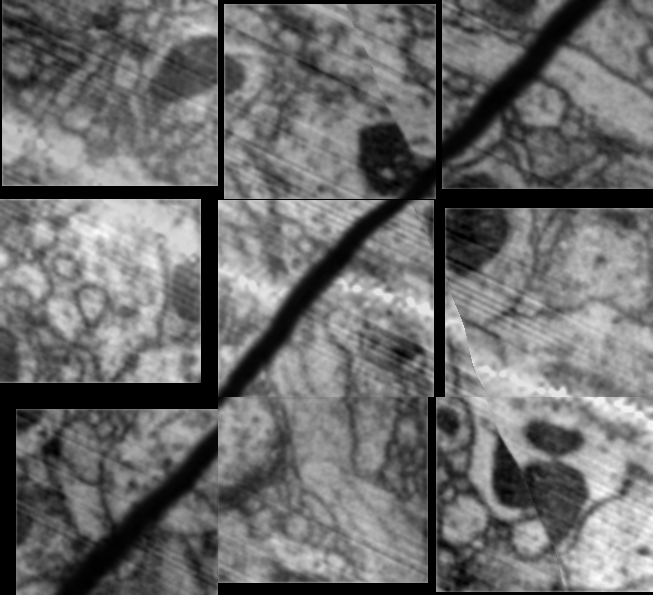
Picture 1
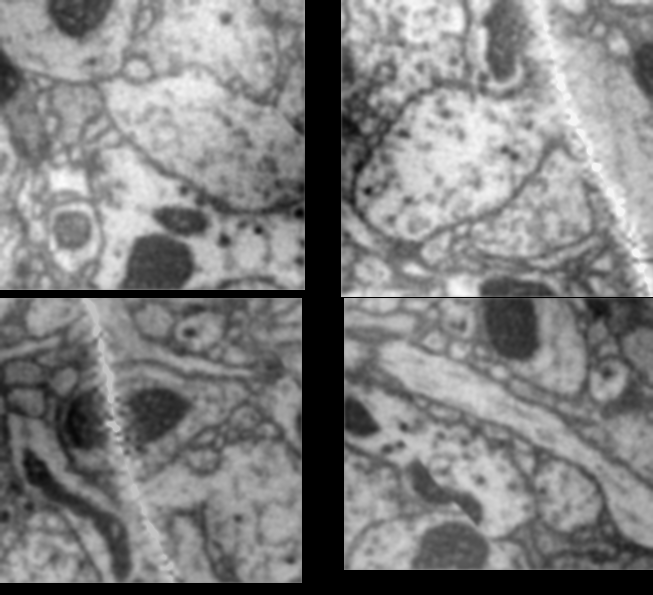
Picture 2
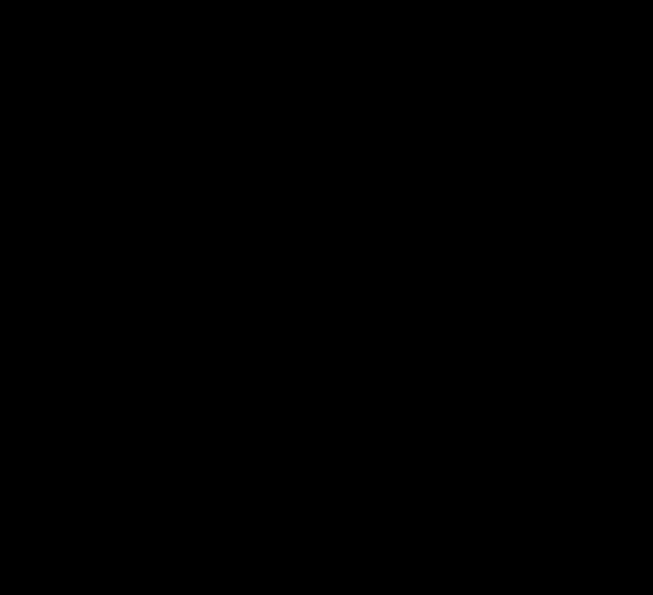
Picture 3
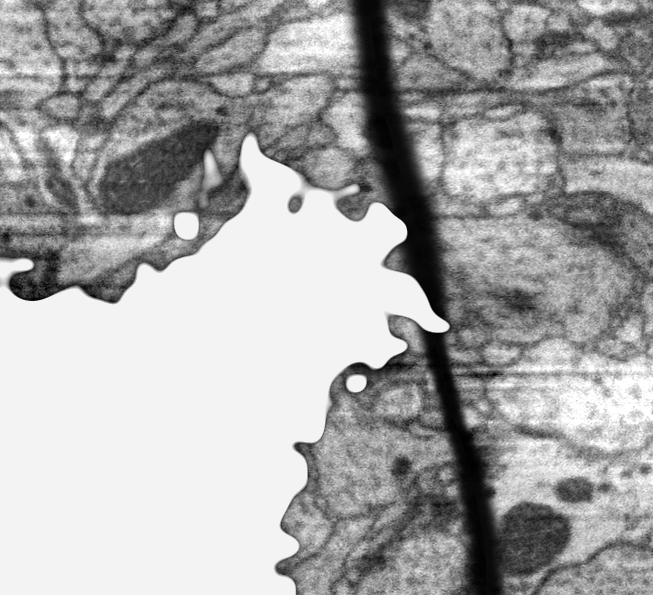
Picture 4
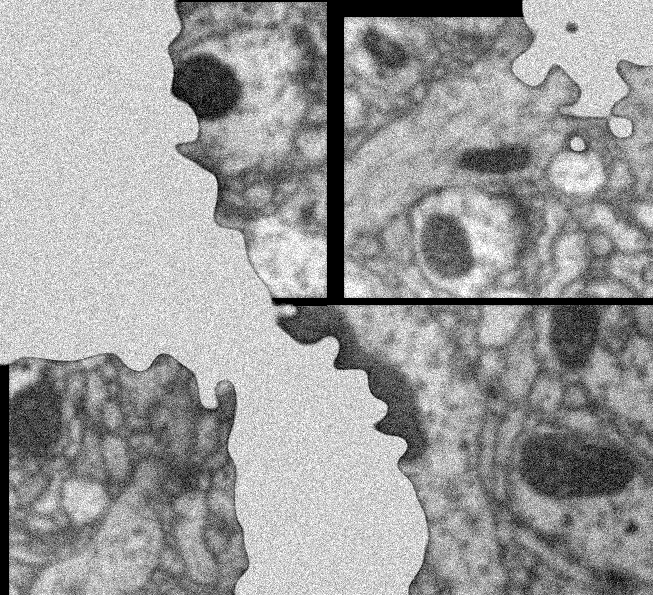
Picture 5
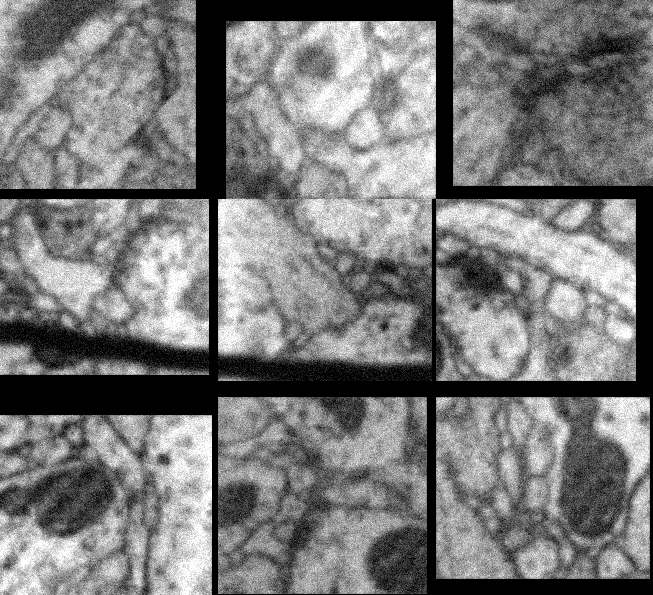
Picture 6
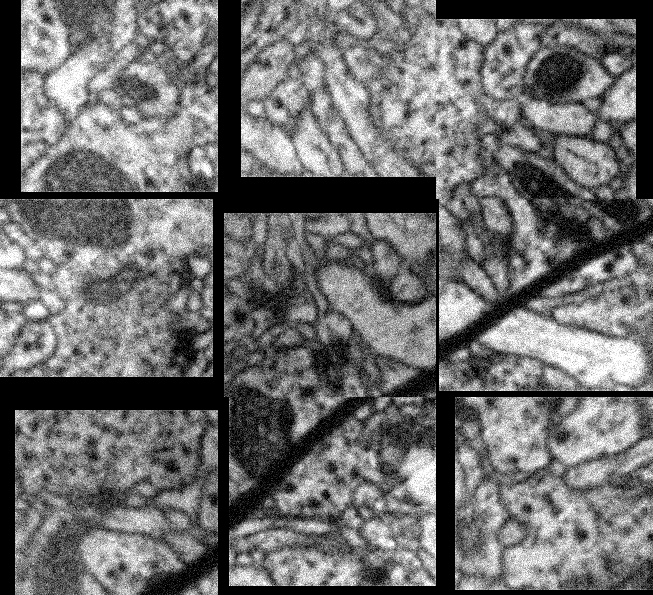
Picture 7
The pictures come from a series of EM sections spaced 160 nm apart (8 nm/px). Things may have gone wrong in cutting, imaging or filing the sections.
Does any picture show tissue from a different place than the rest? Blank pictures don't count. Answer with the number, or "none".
7

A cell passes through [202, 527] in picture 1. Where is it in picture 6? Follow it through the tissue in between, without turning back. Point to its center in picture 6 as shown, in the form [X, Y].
[57, 124]

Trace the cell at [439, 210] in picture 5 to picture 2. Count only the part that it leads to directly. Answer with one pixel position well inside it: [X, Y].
[411, 14]

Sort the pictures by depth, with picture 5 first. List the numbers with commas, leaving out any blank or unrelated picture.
5, 6, 1, 2, 4

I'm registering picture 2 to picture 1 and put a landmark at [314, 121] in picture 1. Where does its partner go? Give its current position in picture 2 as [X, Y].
[253, 454]

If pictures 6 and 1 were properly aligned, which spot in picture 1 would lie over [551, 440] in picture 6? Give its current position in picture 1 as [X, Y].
[476, 413]

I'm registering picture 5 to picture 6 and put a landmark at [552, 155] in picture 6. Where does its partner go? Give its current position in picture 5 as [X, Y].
[567, 128]

